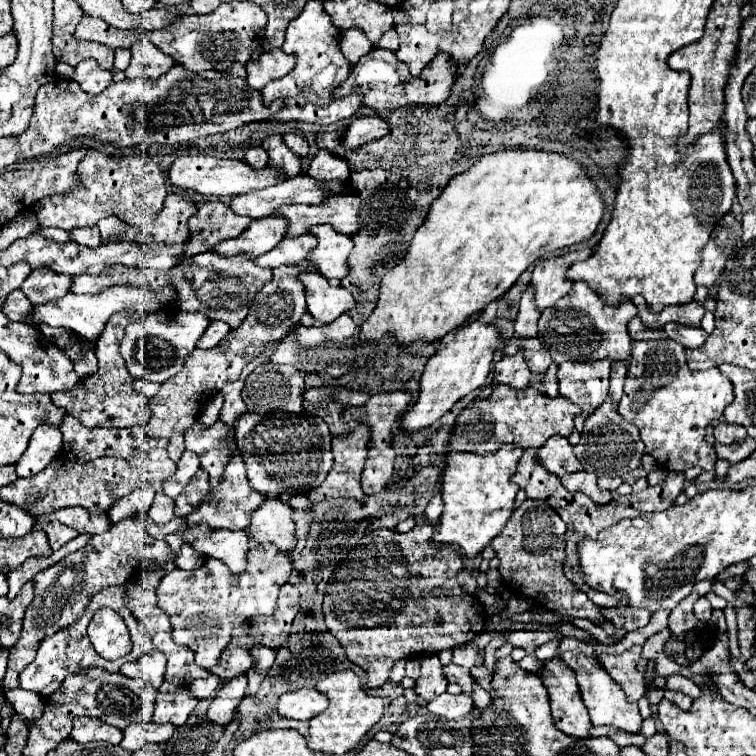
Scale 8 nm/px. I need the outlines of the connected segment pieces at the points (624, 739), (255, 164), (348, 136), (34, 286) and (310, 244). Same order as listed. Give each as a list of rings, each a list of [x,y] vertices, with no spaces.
[[[592,727],[590,729],[590,735],[592,737],[608,737],[612,739],[616,745],[620,747],[628,747],[628,745],[636,745],[640,747],[646,737],[644,735],[638,735],[638,733],[628,733],[628,731],[622,731],[622,729],[616,729],[616,727]]]
[[[252,147],[246,151],[244,155],[246,165],[250,165],[252,169],[262,169],[268,163],[268,153],[262,147]]]
[[[362,117],[362,119],[354,119],[352,125],[346,129],[342,143],[346,149],[358,149],[364,143],[376,141],[380,137],[384,137],[388,131],[388,123],[380,117]]]
[[[34,269],[28,279],[22,283],[20,291],[34,303],[44,303],[44,301],[54,301],[64,297],[70,291],[72,277],[56,275],[50,269]]]
[[[300,235],[296,239],[282,239],[280,245],[260,257],[256,257],[256,265],[260,267],[270,267],[276,269],[280,265],[298,265],[300,261],[304,261],[306,253],[310,249],[314,249],[316,245],[316,237],[312,235]]]

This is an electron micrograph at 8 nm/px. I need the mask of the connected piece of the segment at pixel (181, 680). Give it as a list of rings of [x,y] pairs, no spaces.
[[[164,641],[160,649],[168,657],[168,667],[166,667],[166,681],[188,687],[194,679],[206,677],[208,673],[194,663],[194,653],[182,645],[176,645],[174,641]]]

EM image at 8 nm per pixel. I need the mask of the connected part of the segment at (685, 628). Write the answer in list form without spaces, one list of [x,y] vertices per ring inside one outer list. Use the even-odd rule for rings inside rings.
[[[692,592],[688,599],[684,599],[684,601],[680,601],[678,605],[676,605],[676,609],[670,613],[670,621],[668,621],[668,629],[670,629],[670,633],[672,633],[672,639],[678,639],[678,641],[682,641],[684,637],[686,637],[686,633],[690,631],[690,629],[694,629],[696,627],[696,617],[694,617],[694,611],[692,611],[692,605],[696,603],[696,599],[698,599],[700,595],[696,592]]]

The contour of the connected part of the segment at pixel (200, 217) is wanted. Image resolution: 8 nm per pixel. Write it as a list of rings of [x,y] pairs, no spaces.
[[[222,201],[204,203],[198,213],[188,221],[190,237],[184,245],[182,259],[204,253],[224,239],[238,237],[248,225],[250,217],[234,215],[232,209],[228,209],[228,205],[224,205]]]

